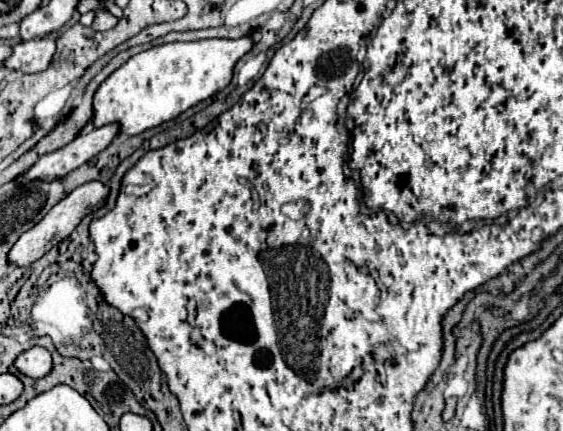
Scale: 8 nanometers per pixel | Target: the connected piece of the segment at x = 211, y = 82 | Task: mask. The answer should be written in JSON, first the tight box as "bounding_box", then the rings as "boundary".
{"bounding_box":[93,37,253,135],"boundary":[[[251,37],[239,39],[201,39],[191,43],[167,43],[151,47],[131,57],[115,73],[111,73],[93,97],[93,125],[119,123],[123,135],[137,135],[175,119],[199,101],[223,91],[233,77],[235,63],[253,49]]]}

